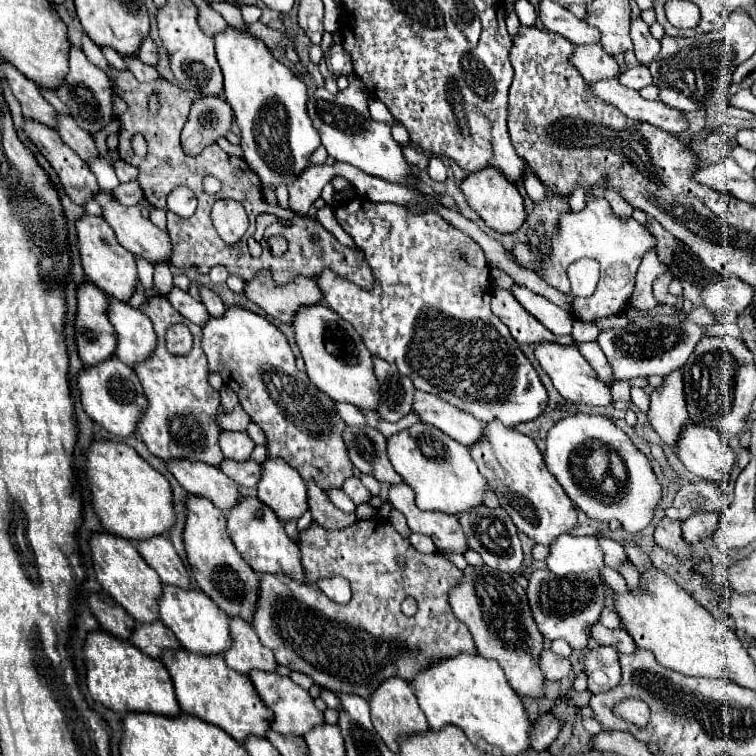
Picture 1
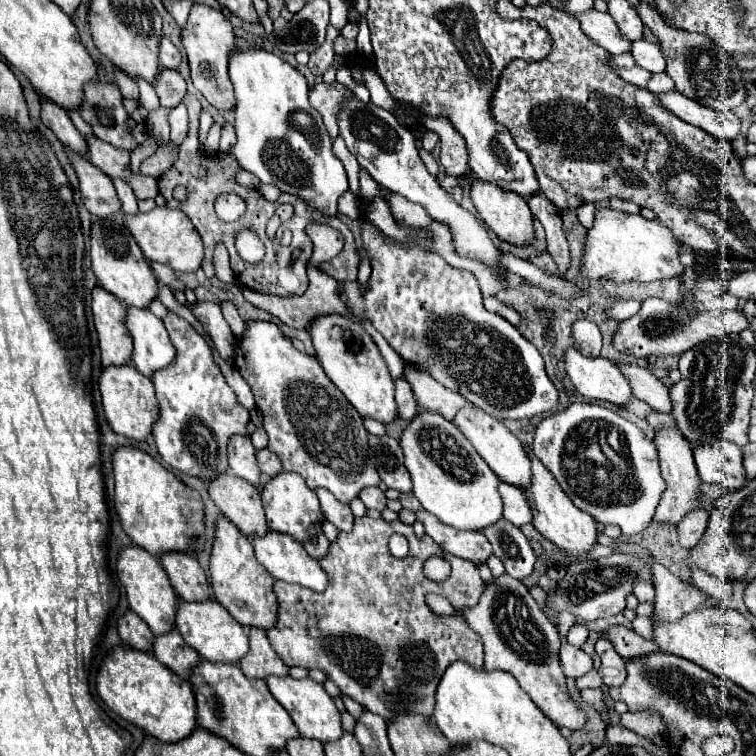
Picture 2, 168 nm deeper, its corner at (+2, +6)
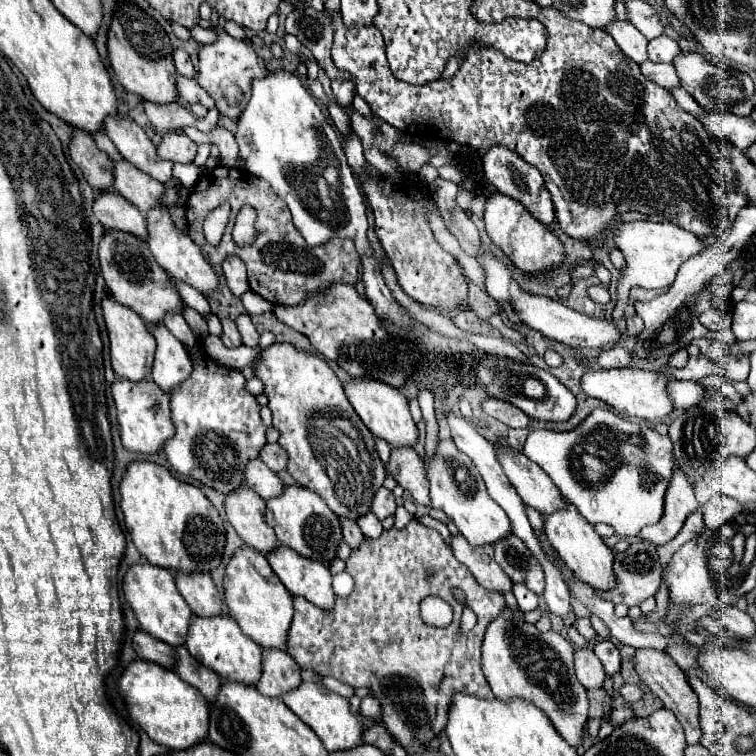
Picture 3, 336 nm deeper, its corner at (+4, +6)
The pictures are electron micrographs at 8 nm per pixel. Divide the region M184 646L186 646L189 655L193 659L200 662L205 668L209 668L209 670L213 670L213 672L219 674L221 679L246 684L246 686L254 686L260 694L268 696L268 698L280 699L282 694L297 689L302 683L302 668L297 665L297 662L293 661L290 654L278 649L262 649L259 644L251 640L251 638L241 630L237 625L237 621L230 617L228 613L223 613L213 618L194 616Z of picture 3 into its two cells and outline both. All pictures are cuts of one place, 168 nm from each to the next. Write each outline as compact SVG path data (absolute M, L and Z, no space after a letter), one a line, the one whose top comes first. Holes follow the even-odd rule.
M228 613L213 618L194 616L184 646L193 659L219 674L221 679L254 687L261 679L263 649L241 630Z
M263 649L263 671L256 689L263 696L278 698L302 683L301 670L290 654L278 649Z

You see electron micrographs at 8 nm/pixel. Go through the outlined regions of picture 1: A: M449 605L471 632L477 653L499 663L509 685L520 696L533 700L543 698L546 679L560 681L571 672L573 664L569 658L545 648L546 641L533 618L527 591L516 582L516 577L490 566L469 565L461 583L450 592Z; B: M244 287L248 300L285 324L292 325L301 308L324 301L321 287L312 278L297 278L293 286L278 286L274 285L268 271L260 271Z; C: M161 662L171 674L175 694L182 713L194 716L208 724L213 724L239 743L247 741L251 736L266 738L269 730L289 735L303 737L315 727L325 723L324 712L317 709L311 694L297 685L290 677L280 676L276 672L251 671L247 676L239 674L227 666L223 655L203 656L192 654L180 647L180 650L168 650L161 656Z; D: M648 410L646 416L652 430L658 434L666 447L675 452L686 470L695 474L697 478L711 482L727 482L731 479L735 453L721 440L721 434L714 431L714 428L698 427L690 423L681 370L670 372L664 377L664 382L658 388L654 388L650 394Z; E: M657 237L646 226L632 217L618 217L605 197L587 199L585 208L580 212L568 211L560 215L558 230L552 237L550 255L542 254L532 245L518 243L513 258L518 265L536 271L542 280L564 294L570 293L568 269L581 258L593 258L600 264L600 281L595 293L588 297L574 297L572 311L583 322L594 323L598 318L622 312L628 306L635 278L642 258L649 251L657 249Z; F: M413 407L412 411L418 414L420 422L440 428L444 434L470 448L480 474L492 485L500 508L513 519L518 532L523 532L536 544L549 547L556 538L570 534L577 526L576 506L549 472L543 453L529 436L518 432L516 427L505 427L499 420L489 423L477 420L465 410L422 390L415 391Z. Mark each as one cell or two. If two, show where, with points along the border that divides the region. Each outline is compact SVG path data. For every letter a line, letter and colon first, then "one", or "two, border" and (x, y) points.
A: two, border (545, 648), (539, 656), (539, 666), (545, 679)
B: one
C: two, border (248, 674), (256, 692), (272, 712), (272, 729)
D: two, border (689, 422), (680, 434), (675, 451)
E: one
F: two, border (486, 423), (483, 437), (471, 449)

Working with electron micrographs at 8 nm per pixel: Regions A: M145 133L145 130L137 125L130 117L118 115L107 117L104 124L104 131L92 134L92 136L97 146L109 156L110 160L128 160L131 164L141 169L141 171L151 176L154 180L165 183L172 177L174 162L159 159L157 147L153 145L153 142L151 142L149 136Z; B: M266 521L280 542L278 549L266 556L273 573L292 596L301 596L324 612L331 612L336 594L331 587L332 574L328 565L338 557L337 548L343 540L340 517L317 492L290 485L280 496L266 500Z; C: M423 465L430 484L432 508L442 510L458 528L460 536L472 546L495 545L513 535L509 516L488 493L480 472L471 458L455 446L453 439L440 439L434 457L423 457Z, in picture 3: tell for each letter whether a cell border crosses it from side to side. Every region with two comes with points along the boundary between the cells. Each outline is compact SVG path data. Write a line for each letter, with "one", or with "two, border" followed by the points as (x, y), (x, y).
A: two, border (104, 130), (104, 133), (124, 159)
B: two, border (280, 545), (294, 549), (301, 555), (327, 566)
C: one

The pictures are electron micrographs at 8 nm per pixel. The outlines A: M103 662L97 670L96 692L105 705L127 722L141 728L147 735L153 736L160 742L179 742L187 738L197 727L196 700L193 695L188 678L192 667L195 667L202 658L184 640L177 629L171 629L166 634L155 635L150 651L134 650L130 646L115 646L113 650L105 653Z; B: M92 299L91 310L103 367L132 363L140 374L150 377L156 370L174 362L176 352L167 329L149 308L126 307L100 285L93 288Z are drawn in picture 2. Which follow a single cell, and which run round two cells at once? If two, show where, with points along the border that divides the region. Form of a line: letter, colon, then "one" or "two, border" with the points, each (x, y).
A: two, border (150, 650), (176, 674), (187, 680)
B: two, border (126, 307), (122, 324), (132, 339), (130, 362)

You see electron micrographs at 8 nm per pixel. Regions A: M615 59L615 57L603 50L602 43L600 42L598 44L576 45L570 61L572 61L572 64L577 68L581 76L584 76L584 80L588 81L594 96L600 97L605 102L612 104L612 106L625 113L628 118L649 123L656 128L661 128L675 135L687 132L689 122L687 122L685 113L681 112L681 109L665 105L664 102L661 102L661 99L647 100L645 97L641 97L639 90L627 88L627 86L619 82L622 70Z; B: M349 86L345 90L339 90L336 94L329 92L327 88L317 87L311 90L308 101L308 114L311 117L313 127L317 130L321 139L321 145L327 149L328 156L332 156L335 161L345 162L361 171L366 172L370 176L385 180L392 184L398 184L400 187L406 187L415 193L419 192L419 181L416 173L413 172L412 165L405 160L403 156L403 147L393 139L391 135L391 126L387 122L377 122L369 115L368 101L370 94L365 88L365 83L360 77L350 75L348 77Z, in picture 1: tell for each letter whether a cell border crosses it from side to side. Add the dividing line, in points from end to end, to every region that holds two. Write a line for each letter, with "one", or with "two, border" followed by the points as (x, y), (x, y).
A: two, border (618, 79), (605, 78), (589, 83)
B: one

